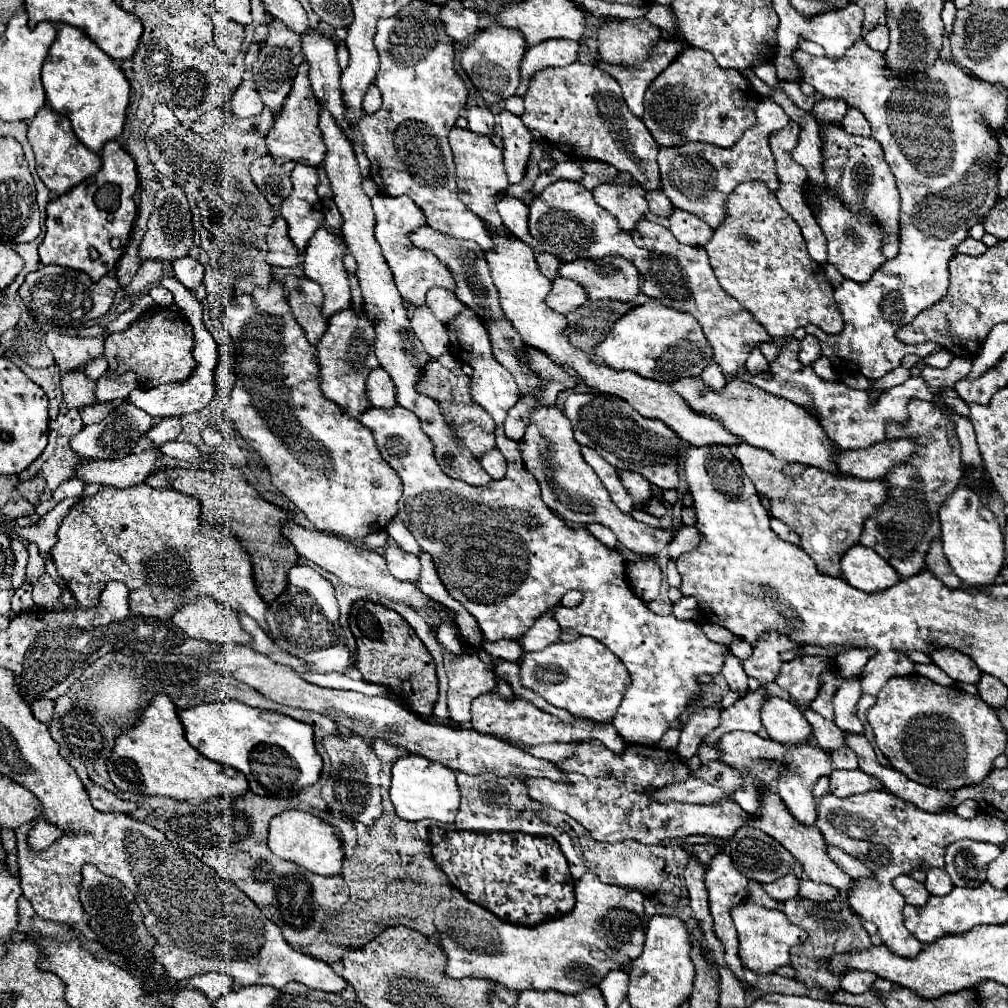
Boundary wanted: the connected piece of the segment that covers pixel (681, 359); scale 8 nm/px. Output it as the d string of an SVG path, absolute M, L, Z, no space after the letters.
M656 300L630 308L622 314L612 324L612 332L608 332L604 340L594 346L594 354L614 370L630 370L642 378L664 384L700 376L700 372L710 364L710 346L700 324L684 312L656 304Z

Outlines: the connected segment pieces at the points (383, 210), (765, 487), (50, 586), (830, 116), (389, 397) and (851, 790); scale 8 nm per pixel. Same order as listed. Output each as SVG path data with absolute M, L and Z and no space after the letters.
M376 194L372 198L372 208L376 217L374 234L379 242L382 254L392 270L396 287L400 290L404 302L410 302L414 306L422 306L426 292L430 288L446 288L452 290L456 288L456 280L450 268L446 268L446 264L442 264L432 252L428 250L420 250L412 244L410 234L416 232L418 228L422 228L422 224L426 226L426 218L422 216L422 210L408 198L408 196L382 196Z
M740 444L734 454L748 478L754 482L760 494L766 494L772 502L772 516L788 524L798 536L804 552L816 562L822 574L840 576L840 560L850 546L858 544L864 528L864 520L888 500L888 484L884 480L862 480L852 476L840 476L820 472L818 468L806 468L798 478L786 478L782 468L786 462L776 460L770 452Z
M44 574L34 584L32 598L38 606L52 606L60 598L60 594L62 594L62 588L50 578L50 574Z
M824 98L820 102L814 104L812 114L820 120L820 122L836 122L840 124L842 118L846 116L848 104L846 100L832 100L832 98Z
M384 368L370 372L370 376L366 380L366 388L368 388L370 404L374 408L394 408L394 406L398 406L396 386L394 386L390 374L384 372Z
M860 768L856 770L834 770L830 774L830 792L838 798L846 798L852 794L864 794L868 790L884 790L882 782Z

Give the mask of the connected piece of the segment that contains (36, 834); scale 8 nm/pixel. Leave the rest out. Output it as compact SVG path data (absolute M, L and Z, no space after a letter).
M42 818L36 822L36 826L32 828L30 836L28 836L28 844L32 846L32 850L44 850L48 848L58 836L62 836L62 832L56 826L50 826L48 822L44 822Z

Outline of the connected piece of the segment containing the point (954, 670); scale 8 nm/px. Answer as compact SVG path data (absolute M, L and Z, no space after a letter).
M940 648L930 654L936 666L940 666L952 680L956 682L968 682L968 684L978 684L982 672L974 664L974 660L954 648Z

